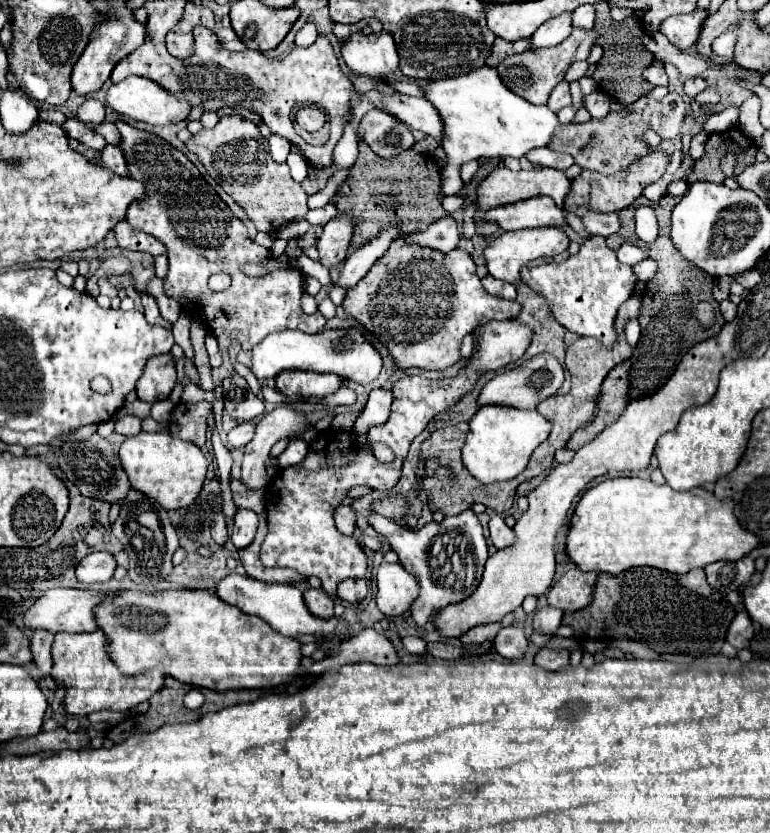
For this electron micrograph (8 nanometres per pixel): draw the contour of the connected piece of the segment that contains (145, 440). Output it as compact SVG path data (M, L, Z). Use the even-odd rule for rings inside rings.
M138 433L128 437L120 447L120 461L130 479L130 485L144 495L156 499L166 511L190 505L206 477L206 457L188 441L176 439L170 433Z

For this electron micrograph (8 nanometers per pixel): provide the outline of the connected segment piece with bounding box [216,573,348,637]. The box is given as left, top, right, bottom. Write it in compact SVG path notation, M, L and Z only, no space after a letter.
M228 575L218 583L216 589L218 597L226 603L236 605L238 609L242 609L248 615L256 615L260 619L264 619L268 625L272 625L278 633L288 635L288 637L296 637L300 633L310 633L310 635L348 635L348 621L342 617L328 617L328 619L320 619L314 617L308 607L304 605L302 599L302 591L290 585L270 585L270 583L262 583L256 581L252 577L244 577L244 575Z

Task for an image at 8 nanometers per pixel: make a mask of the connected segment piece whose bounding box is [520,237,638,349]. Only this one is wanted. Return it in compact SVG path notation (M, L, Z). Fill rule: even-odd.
M590 237L580 247L580 251L568 257L564 263L522 267L520 277L526 287L546 299L554 319L560 325L564 325L570 333L598 339L604 349L612 349L612 345L616 343L616 313L620 305L634 295L634 287L638 281L632 267L622 265L616 259L616 251L608 249L604 237Z

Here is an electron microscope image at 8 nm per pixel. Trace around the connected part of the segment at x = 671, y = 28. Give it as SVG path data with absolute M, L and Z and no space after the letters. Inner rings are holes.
M696 7L692 13L680 13L680 15L672 15L672 17L664 19L664 23L660 25L658 31L664 33L672 45L686 51L698 41L700 27L706 17L708 17L708 13L700 7Z

